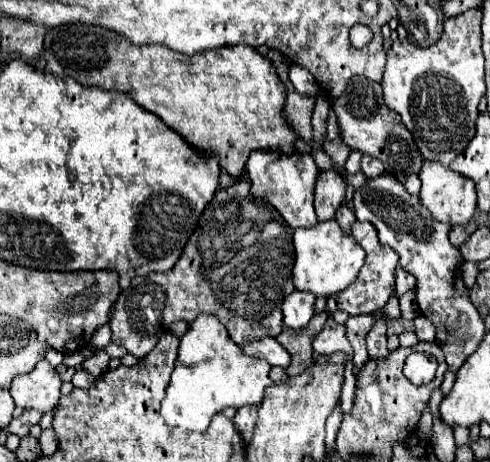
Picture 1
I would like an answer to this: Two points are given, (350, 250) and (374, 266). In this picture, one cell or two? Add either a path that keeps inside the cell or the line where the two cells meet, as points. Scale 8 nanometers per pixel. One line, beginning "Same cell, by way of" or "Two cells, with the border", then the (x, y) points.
Two cells, with the border (326, 299), (338, 295), (339, 292), (343, 292), (345, 288), (350, 287), (365, 263), (365, 251), (357, 244), (352, 235)

